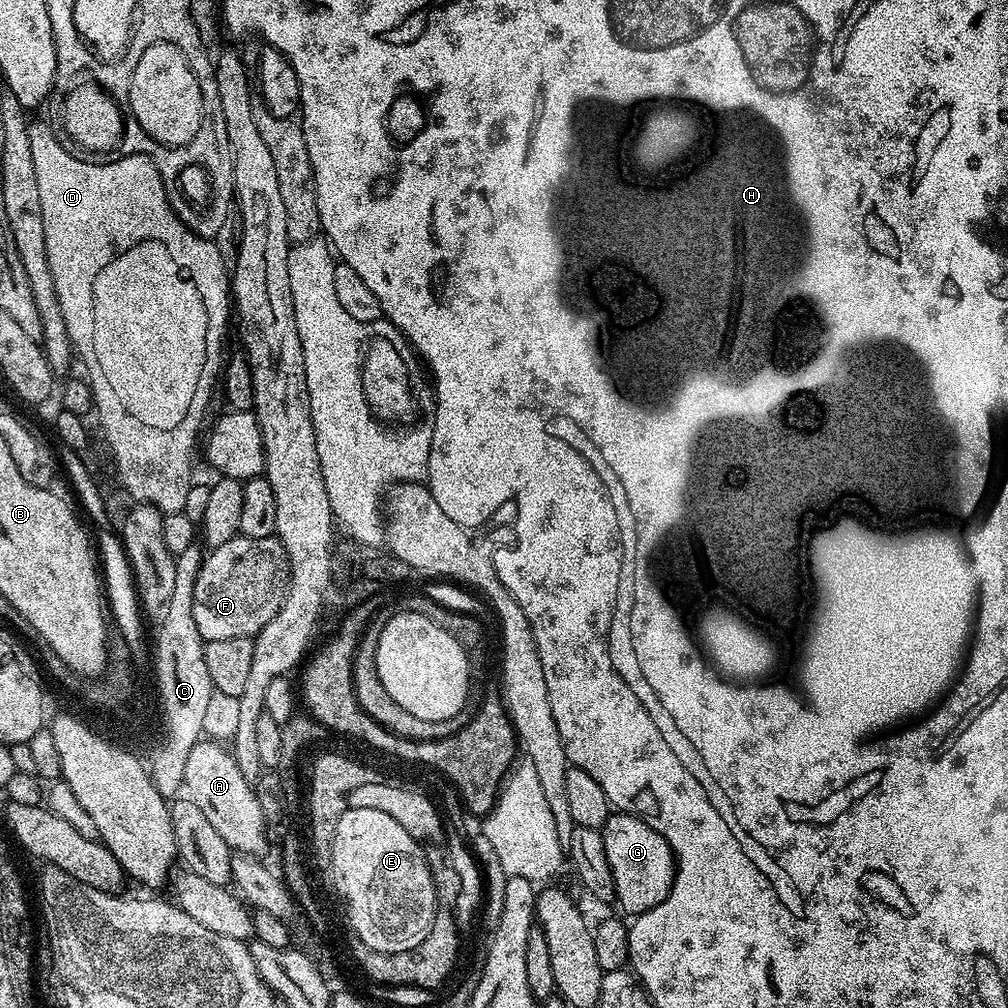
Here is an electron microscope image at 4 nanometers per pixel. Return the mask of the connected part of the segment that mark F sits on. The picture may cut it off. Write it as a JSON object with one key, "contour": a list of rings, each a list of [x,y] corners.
{"contour":[[[275,535],[266,538],[250,538],[235,536],[230,542],[211,549],[204,557],[204,565],[198,574],[198,582],[194,586],[194,626],[198,626],[198,634],[205,640],[218,638],[255,638],[278,614],[288,592],[288,555]]]}

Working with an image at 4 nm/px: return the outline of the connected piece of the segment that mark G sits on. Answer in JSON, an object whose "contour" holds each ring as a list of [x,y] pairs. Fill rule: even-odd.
{"contour":[[[613,811],[600,832],[602,842],[606,846],[606,860],[610,862],[610,872],[614,882],[615,903],[620,903],[624,912],[629,912],[629,917],[641,916],[646,910],[654,910],[668,897],[672,889],[672,880],[676,877],[676,857],[672,855],[672,848],[648,823],[639,816],[632,816],[629,812]]]}

